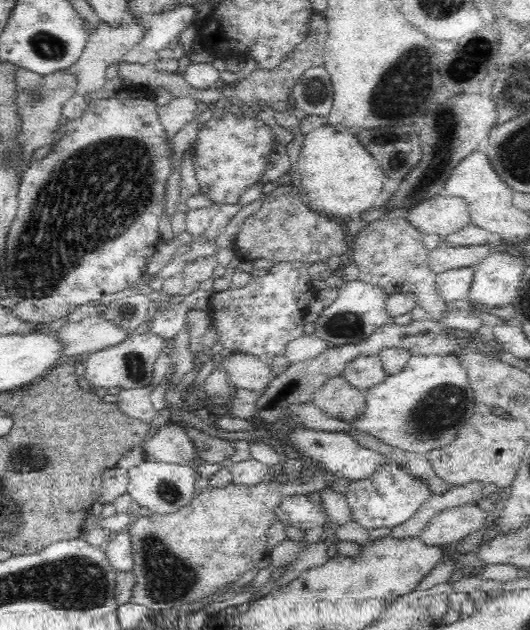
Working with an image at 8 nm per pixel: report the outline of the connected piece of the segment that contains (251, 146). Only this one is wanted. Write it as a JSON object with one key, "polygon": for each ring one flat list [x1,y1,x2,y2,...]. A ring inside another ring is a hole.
{"polygon":[[236,111,223,112,221,118,212,117,202,126,192,150,199,190,212,204,236,204,264,176,275,134,264,121,243,117]]}

